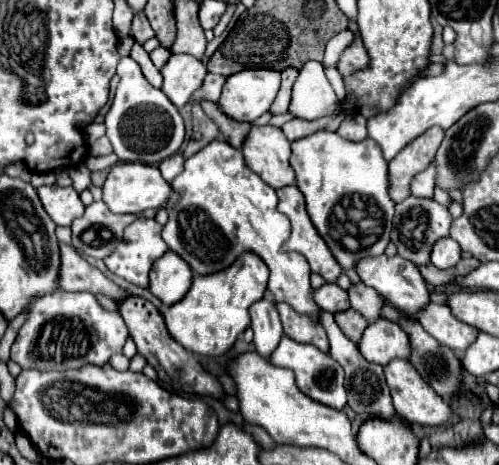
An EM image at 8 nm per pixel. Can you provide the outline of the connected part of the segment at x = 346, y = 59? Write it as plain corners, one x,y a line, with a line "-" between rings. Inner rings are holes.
356,36
356,38
352,40
352,44
342,52
336,68
338,68
338,72
340,72
342,76
346,76
346,74
352,74
354,68
360,70
360,68
364,68
366,64
368,64
368,54
366,54
366,50
364,50
364,46
362,46
362,40

